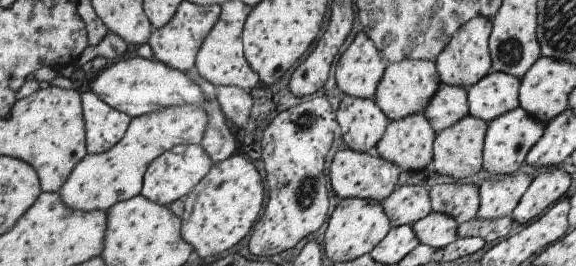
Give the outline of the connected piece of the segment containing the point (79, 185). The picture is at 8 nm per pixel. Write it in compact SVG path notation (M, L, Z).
M196 106L168 107L132 118L125 135L113 148L103 153L87 154L71 170L67 182L58 191L61 202L69 209L79 212L106 212L119 202L140 195L150 163L176 145L200 145L207 122L206 112Z

